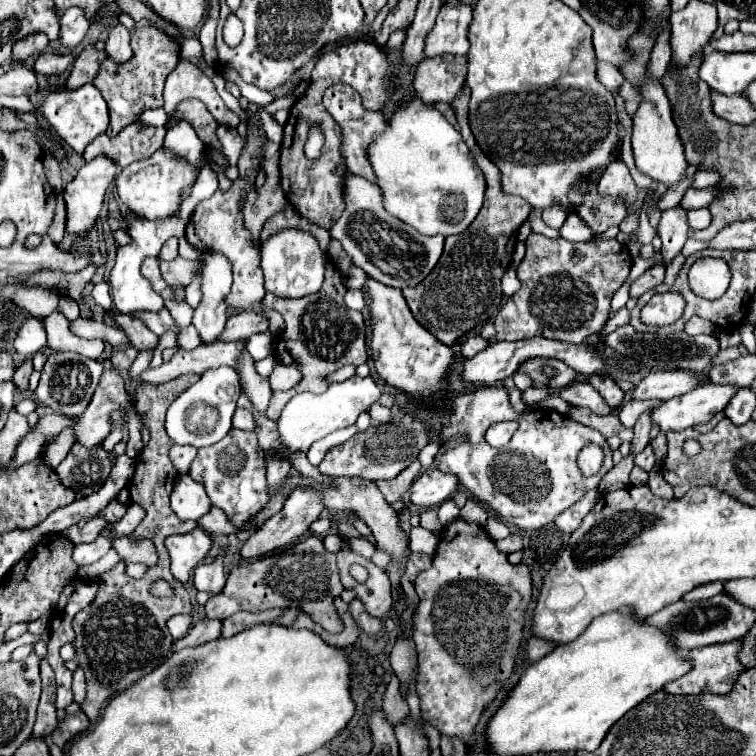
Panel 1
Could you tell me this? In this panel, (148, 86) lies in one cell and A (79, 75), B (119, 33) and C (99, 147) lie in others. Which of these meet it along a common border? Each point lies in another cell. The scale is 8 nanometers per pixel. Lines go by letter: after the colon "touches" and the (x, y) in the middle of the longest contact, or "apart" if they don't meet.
A: touches (99, 70)
B: touches (129, 58)
C: touches (121, 129)

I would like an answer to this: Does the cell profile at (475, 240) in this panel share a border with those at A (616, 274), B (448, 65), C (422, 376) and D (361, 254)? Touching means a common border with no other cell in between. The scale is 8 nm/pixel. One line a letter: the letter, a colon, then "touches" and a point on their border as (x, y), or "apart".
A: touches (496, 313)
B: touches (458, 95)
C: touches (421, 323)
D: touches (431, 270)

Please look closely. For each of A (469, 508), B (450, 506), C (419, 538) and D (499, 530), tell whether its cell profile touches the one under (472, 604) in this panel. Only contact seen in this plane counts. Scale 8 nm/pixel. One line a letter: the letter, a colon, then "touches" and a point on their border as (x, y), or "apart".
A: touches (472, 522)
B: touches (451, 522)
C: touches (436, 547)
D: touches (488, 533)

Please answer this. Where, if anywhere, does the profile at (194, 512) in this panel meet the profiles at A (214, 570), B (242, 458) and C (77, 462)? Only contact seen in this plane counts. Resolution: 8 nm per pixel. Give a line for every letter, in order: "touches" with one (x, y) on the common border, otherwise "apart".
A: apart
B: touches (201, 485)
C: apart

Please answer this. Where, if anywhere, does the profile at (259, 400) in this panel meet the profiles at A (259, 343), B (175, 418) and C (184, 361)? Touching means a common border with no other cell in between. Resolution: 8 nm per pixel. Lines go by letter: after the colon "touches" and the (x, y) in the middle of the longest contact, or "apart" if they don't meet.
A: touches (250, 355)
B: touches (239, 378)
C: touches (239, 358)

